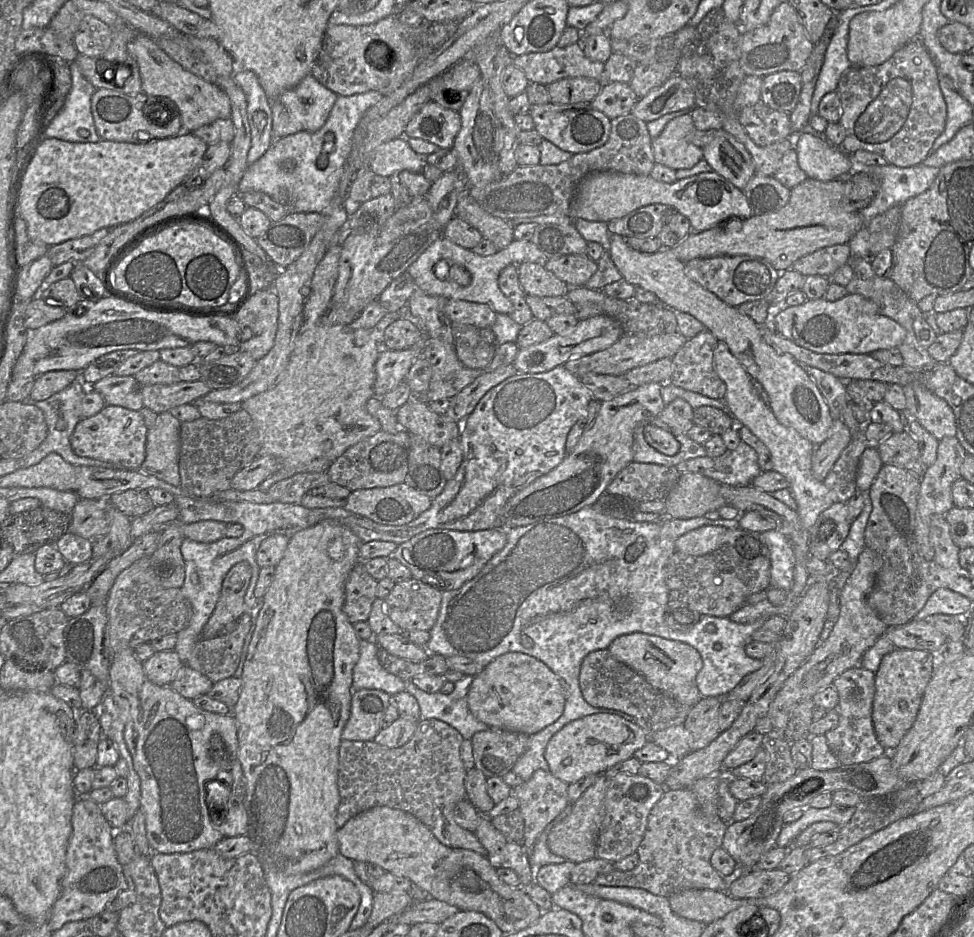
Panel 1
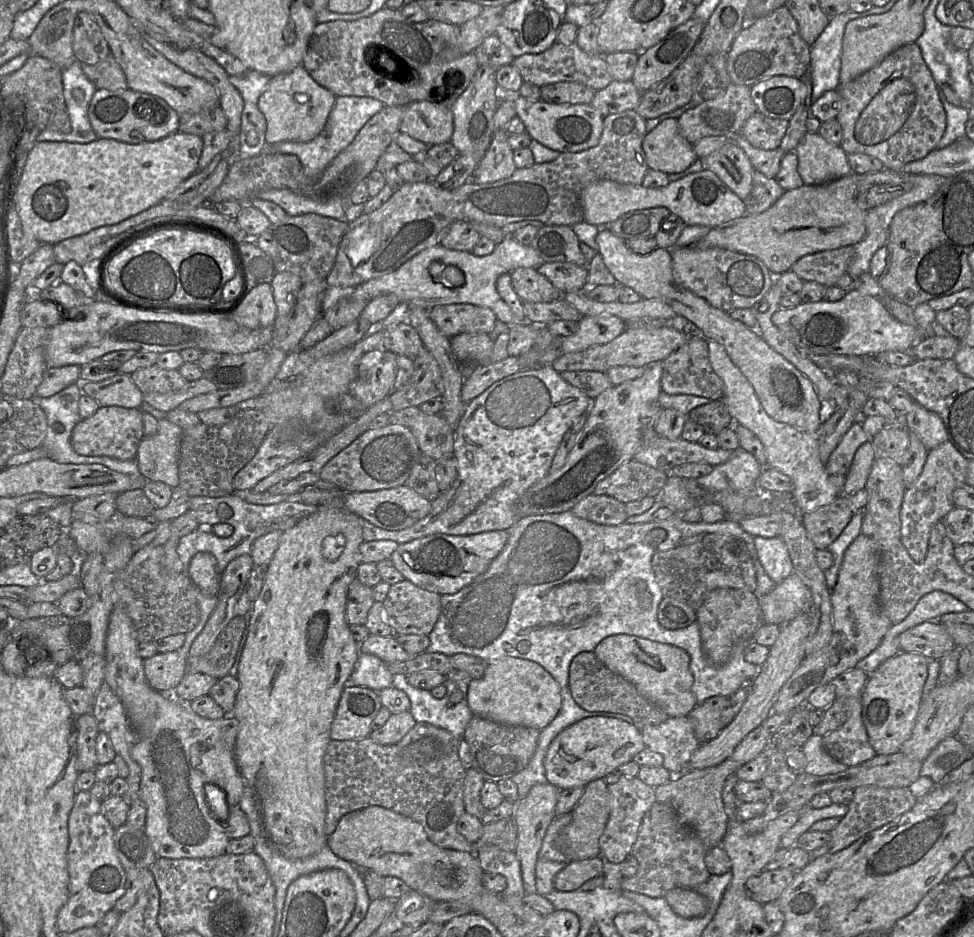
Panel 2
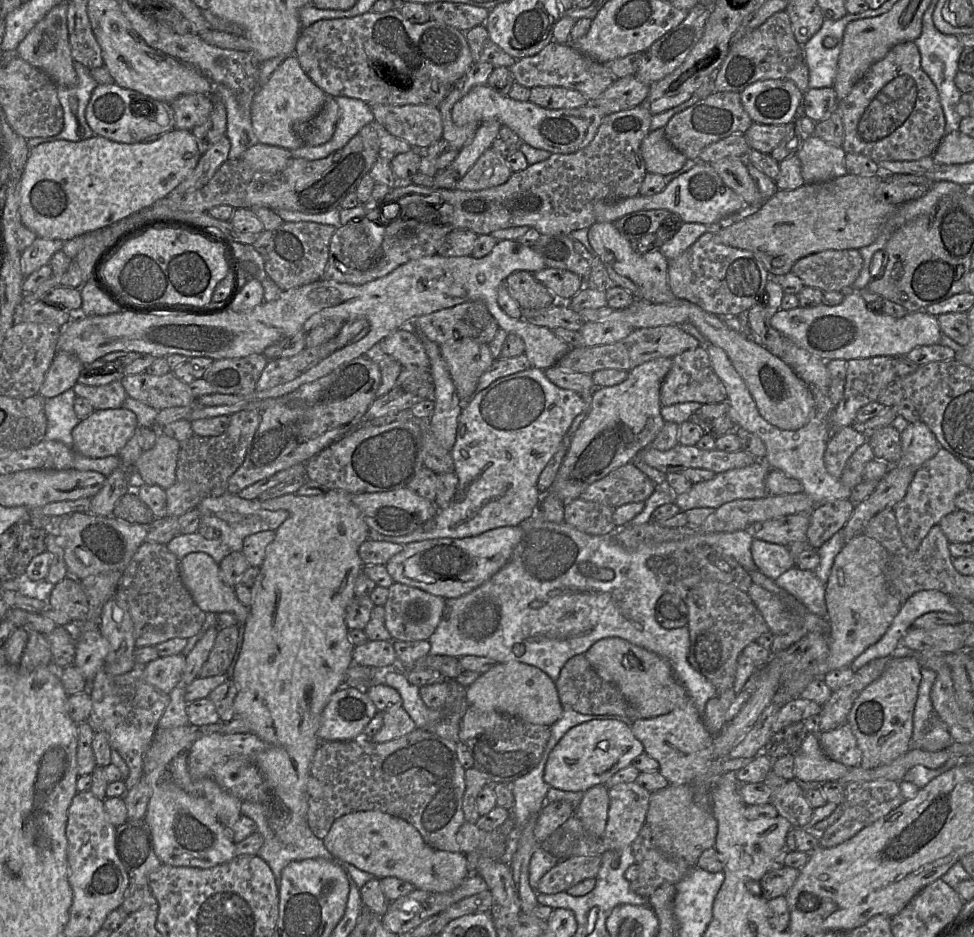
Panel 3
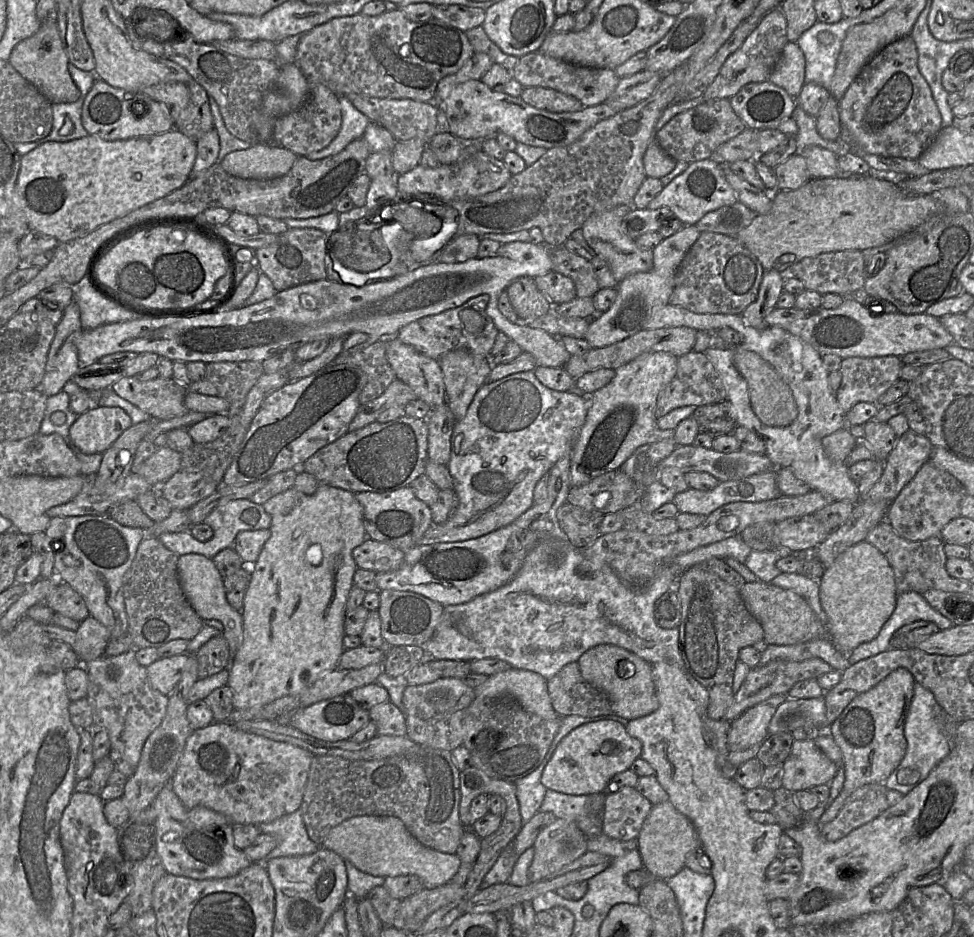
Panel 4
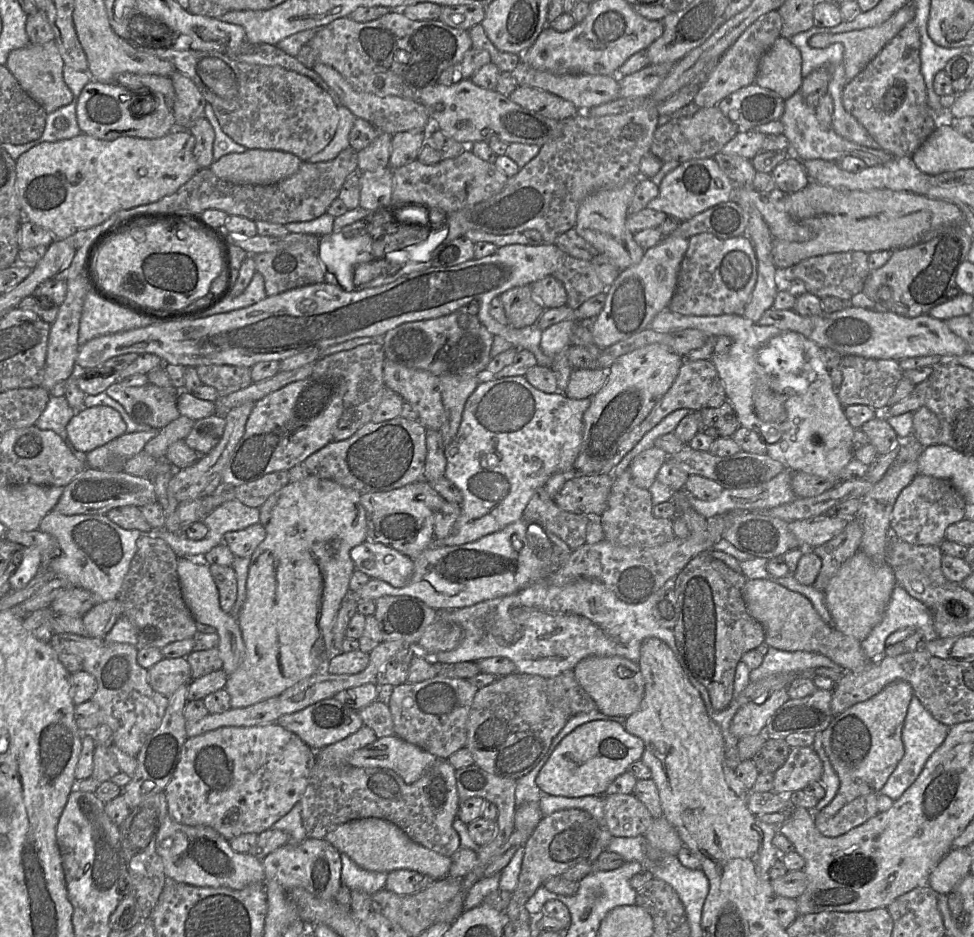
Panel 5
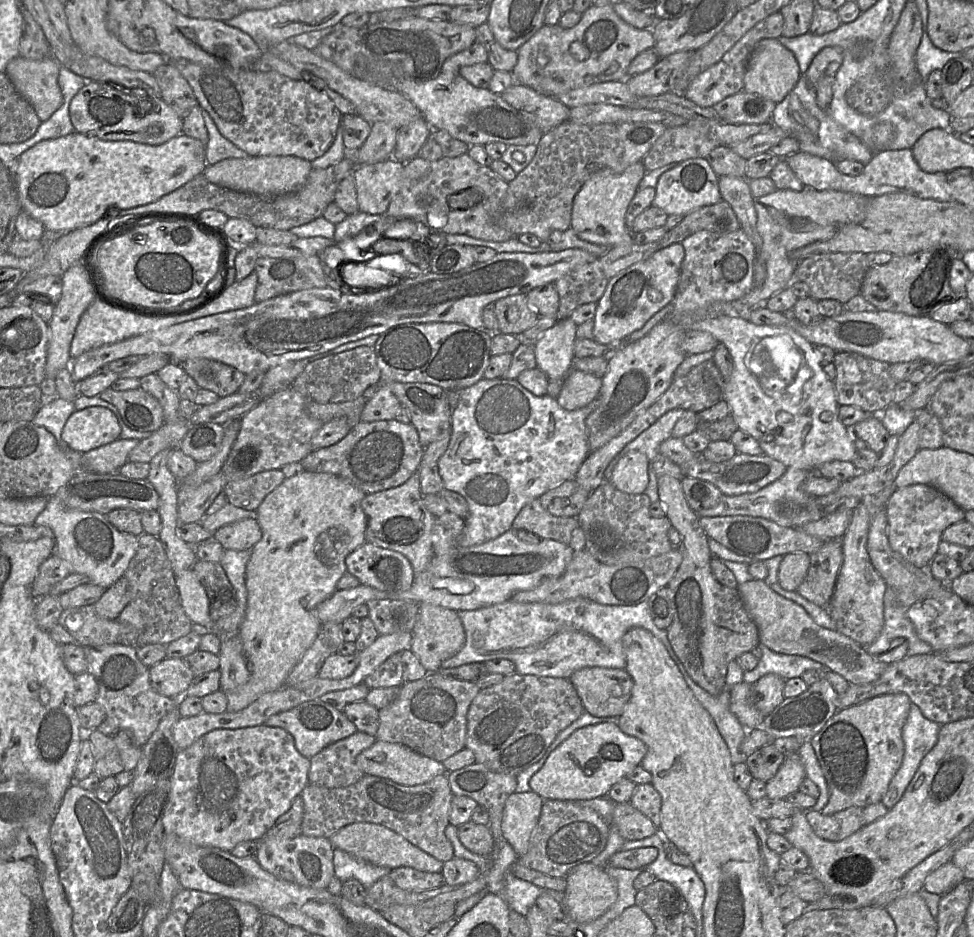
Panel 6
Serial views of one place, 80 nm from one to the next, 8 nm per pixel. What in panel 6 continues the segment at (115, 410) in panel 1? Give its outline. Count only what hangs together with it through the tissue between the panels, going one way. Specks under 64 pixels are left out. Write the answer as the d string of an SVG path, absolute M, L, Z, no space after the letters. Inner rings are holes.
M92 406L77 410L67 419L62 440L74 451L86 453L120 437L121 426L109 409Z

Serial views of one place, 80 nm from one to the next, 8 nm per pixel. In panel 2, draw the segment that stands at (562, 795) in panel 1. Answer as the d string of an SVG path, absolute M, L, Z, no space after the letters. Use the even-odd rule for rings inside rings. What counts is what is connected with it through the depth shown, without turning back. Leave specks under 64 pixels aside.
M549 782L534 785L526 797L515 803L514 818L517 823L517 843L514 852L520 862L521 876L525 894L536 893L535 865L543 837L549 824L556 816L555 807L560 790Z

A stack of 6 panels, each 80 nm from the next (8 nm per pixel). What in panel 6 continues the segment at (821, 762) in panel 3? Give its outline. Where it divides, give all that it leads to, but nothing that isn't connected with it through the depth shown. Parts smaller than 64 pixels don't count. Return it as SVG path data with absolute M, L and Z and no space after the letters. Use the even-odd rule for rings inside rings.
M790 753L777 774L767 782L766 797L770 799L786 799L799 790L805 778L805 768L798 753Z

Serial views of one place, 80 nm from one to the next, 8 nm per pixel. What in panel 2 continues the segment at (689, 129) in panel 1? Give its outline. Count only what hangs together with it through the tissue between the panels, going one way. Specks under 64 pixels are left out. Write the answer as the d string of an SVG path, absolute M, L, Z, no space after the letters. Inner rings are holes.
M676 118L666 119L648 132L642 149L648 168L666 174L682 172L698 159L694 145L680 134Z

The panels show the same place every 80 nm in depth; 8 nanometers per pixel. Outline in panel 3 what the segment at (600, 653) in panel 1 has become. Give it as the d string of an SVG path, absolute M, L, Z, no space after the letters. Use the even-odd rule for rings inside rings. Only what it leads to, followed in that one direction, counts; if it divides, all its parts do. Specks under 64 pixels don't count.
M583 654L576 655L565 663L555 685L563 710L574 710L588 715L616 714L632 720L639 719L636 709L629 704L619 688L602 679Z

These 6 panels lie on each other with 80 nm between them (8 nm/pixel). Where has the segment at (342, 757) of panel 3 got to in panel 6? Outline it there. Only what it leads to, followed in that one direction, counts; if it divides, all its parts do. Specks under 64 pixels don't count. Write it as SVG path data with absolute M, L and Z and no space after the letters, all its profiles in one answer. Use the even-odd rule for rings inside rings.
M447 773L424 784L405 786L390 779L365 774L356 783L327 788L308 783L302 793L304 812L301 831L305 836L330 838L342 827L368 822L382 825L432 857L445 863L454 857L453 845L445 835L453 793Z

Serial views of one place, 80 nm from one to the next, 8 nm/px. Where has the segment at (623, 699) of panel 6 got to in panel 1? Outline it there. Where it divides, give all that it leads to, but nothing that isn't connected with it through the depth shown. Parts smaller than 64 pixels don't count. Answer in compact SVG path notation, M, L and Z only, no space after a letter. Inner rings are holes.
M631 633L617 637L607 650L616 660L640 673L654 688L681 704L693 707L702 699L696 686L696 676L702 667L702 659L698 651L690 645L659 636Z

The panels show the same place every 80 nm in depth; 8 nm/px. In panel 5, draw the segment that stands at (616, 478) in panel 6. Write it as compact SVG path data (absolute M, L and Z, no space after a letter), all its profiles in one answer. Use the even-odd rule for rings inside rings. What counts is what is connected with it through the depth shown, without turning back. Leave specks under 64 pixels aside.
M655 446L639 453L629 466L633 483L639 488L649 489L668 456Z

